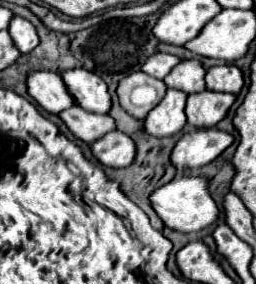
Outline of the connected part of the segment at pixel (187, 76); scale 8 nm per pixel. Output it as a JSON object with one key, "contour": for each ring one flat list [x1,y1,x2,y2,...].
{"contour":[[189,59,181,61,173,71,163,79,167,87,181,89,185,93,197,93,205,89,205,67,199,59]]}

